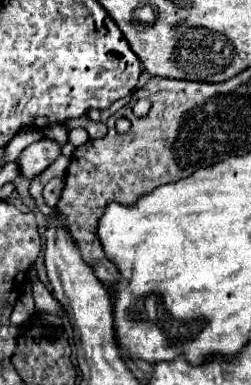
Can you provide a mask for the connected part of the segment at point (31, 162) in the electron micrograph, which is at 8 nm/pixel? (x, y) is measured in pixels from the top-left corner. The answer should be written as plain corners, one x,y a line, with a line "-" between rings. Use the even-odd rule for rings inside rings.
42,137
40,141
28,145
18,157
20,173
28,179
38,177
44,169
48,169
62,155
62,145
54,139

